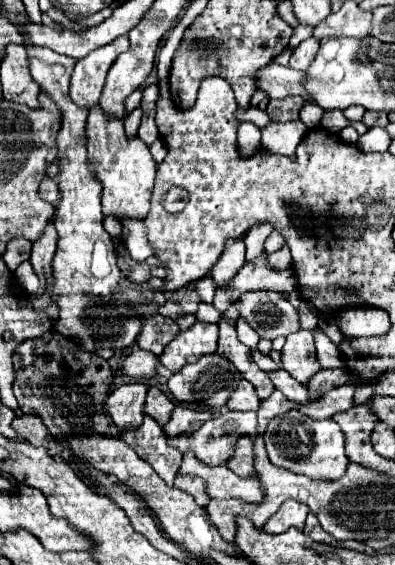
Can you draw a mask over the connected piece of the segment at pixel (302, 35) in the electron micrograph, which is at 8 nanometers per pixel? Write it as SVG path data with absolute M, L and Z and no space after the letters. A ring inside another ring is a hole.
M298 25L298 27L294 29L294 35L292 35L292 39L290 39L288 49L294 49L294 47L296 47L300 41L308 39L308 37L312 35L312 29L314 29L314 27L310 27L310 25Z

